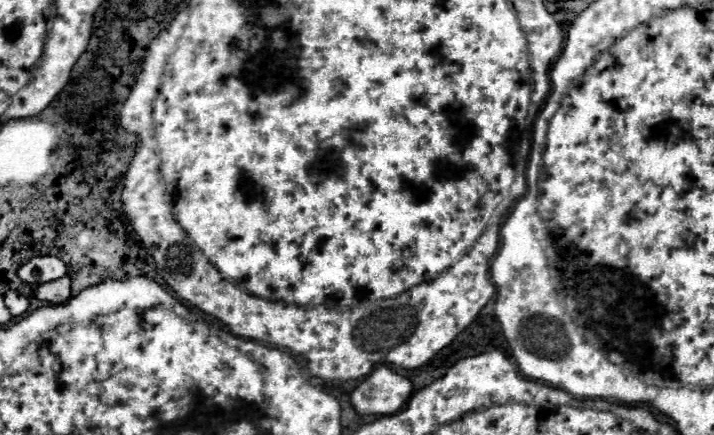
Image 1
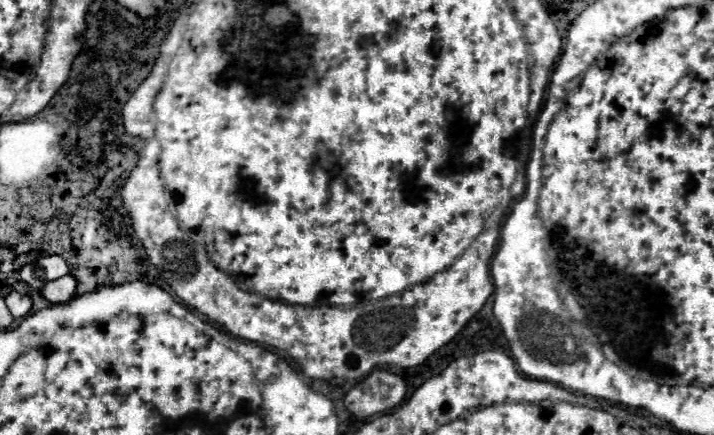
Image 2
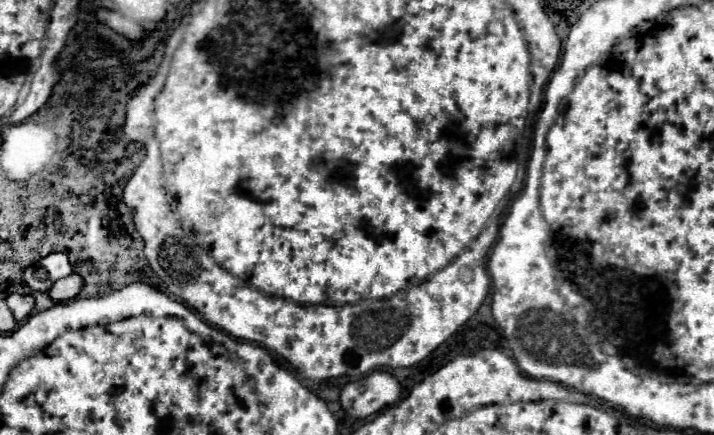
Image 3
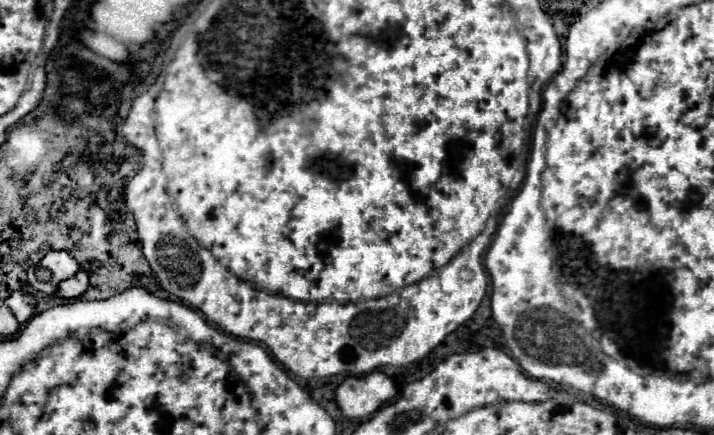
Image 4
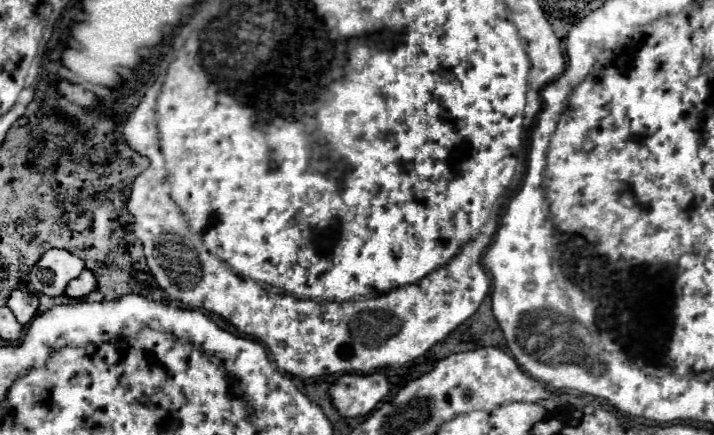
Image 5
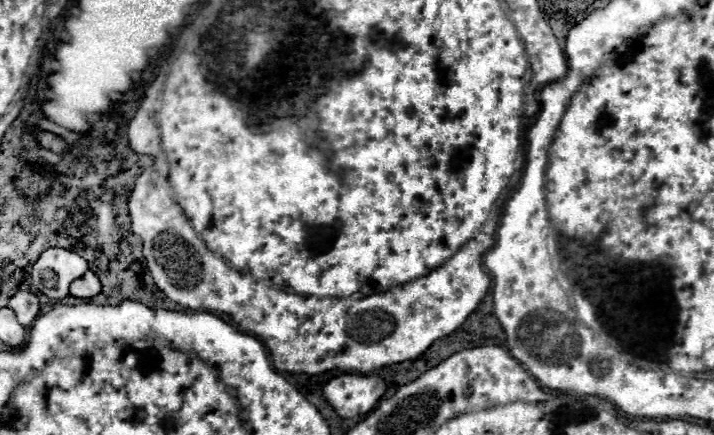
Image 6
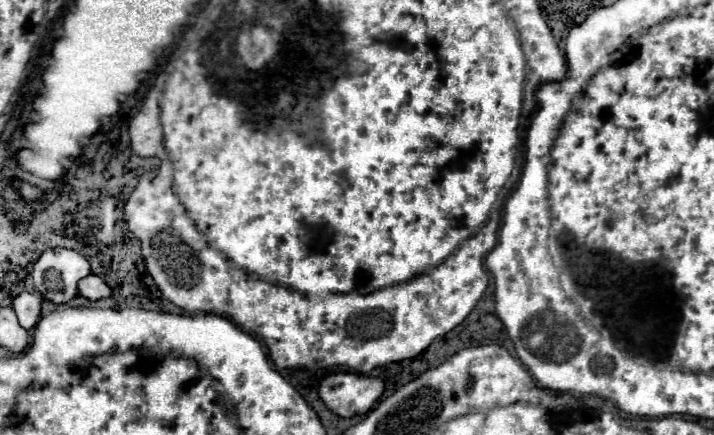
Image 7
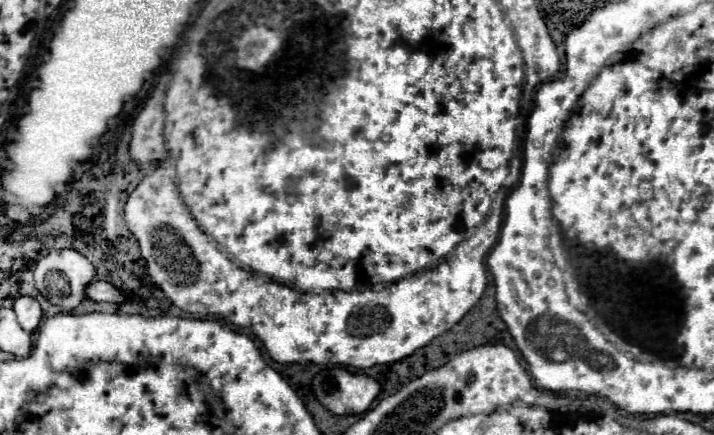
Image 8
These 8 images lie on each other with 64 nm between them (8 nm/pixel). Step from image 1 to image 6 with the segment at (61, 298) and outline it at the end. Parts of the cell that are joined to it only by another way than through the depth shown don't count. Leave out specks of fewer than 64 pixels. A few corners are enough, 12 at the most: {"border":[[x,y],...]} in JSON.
{"border":[[90,270],[74,280],[70,294],[94,298],[102,292],[98,276]]}

